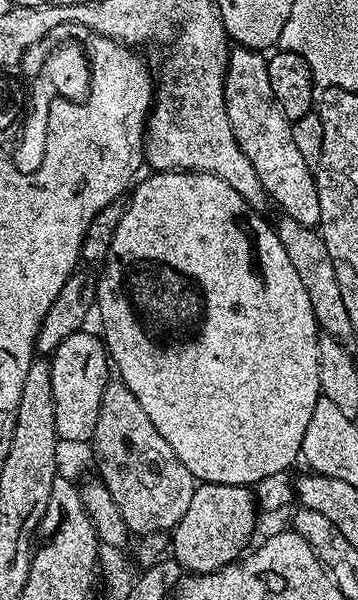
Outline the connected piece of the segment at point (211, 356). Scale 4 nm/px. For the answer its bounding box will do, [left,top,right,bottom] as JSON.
[97,170,321,486]

